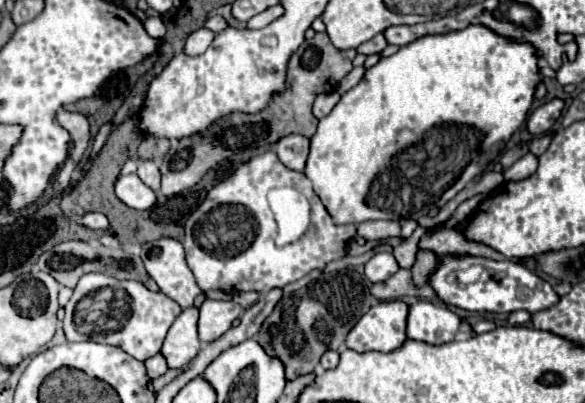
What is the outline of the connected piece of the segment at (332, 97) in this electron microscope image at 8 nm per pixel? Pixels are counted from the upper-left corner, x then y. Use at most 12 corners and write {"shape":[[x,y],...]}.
{"shape":[[338,92],[320,94],[314,102],[312,114],[324,116],[340,100]]}

